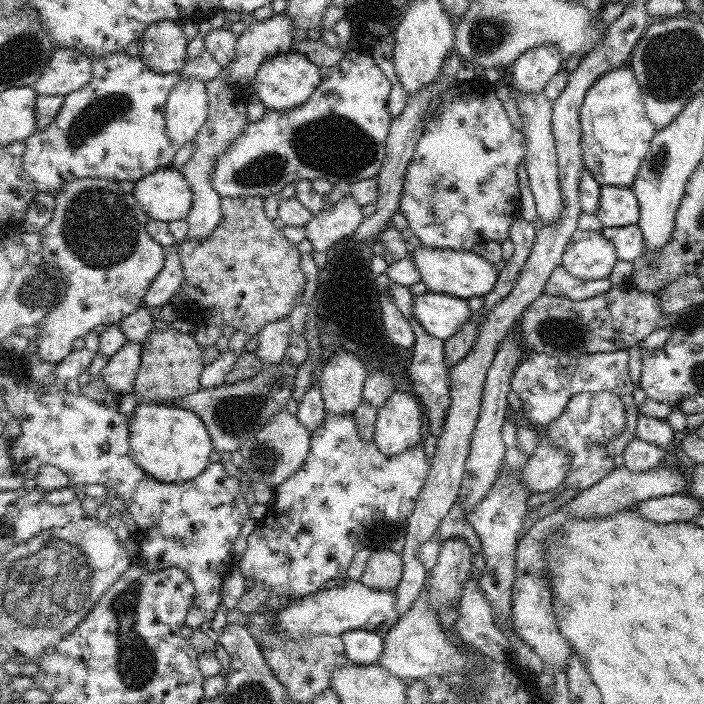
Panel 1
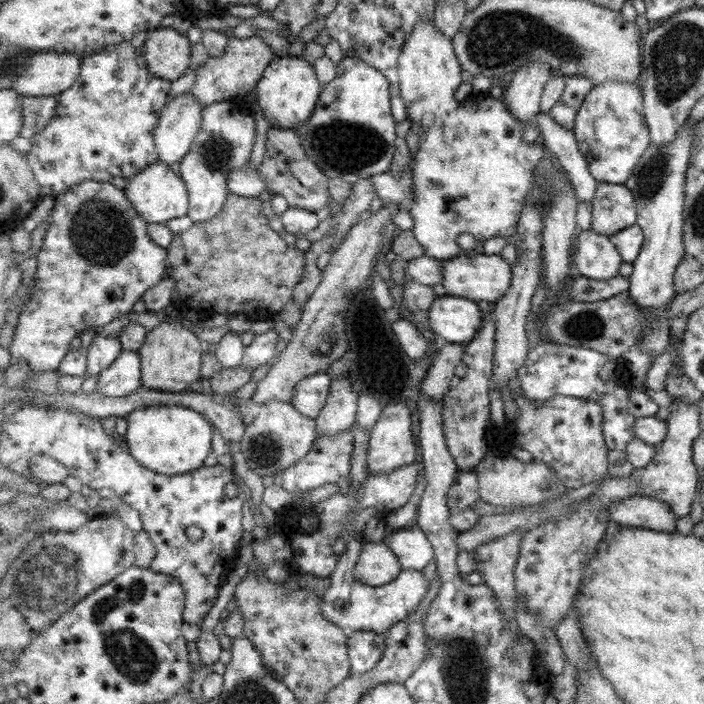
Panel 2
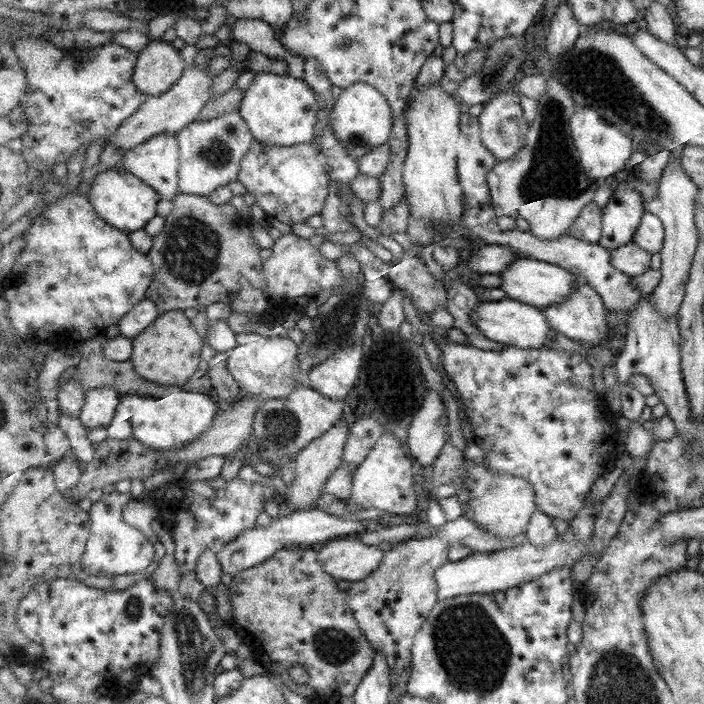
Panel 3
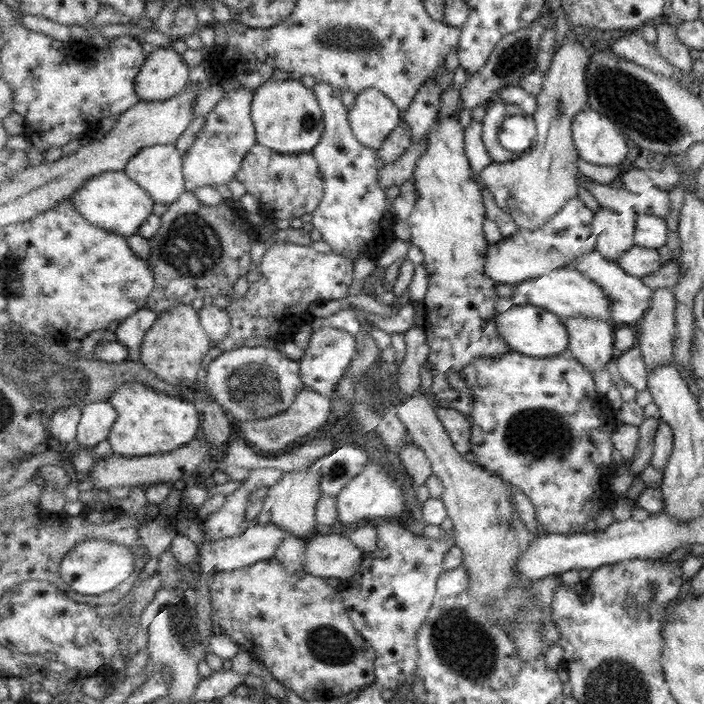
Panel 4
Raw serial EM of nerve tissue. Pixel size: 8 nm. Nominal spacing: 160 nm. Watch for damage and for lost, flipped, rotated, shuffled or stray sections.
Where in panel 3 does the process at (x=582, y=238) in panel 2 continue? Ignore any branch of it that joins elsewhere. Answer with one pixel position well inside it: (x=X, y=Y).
(x=633, y=259)

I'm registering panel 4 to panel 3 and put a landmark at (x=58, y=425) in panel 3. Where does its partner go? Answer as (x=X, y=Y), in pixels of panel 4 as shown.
(x=63, y=425)

